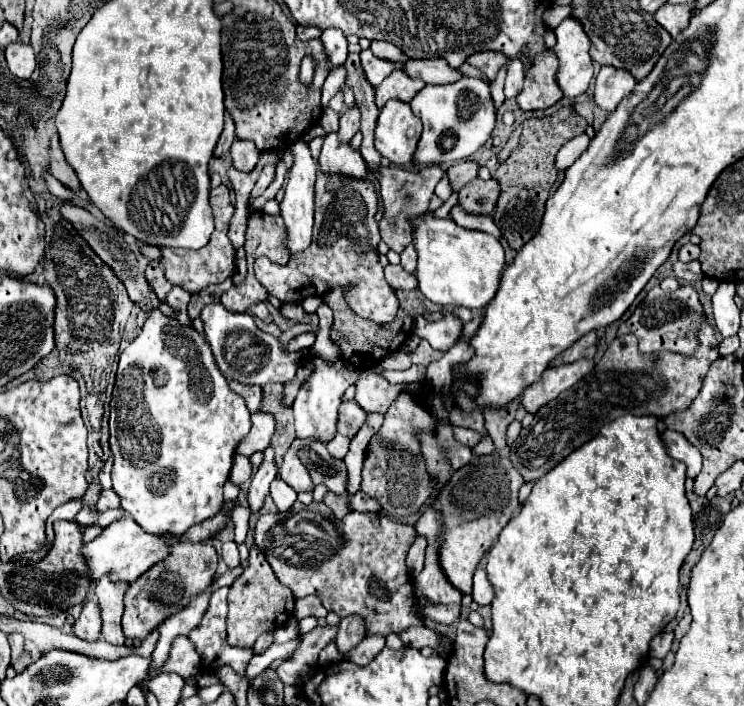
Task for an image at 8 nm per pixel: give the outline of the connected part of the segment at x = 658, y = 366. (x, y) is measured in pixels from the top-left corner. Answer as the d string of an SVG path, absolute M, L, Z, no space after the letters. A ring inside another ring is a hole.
M704 321L698 339L702 343L700 351L692 359L688 359L678 353L644 355L638 351L638 341L632 333L616 337L604 357L596 363L596 369L588 373L588 377L584 377L570 391L562 393L558 399L540 407L534 413L534 421L538 423L522 427L518 439L510 445L512 467L522 473L524 481L538 481L574 449L592 439L604 423L610 423L616 417L628 413L652 413L658 419L664 419L670 413L686 411L700 393L702 379L708 373L710 363L720 357L718 341L708 321Z

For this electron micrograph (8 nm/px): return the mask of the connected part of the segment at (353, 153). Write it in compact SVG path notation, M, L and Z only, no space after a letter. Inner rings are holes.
M328 133L320 153L320 169L330 173L340 173L348 177L366 177L368 165L358 149L350 143L342 143L338 133Z

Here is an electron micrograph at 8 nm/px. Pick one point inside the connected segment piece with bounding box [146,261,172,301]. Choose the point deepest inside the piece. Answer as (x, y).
(154, 274)

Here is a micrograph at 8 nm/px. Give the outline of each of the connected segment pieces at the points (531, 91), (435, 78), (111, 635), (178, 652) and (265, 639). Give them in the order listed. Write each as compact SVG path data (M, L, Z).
M552 51L538 57L538 61L526 73L524 89L516 97L518 105L524 111L546 109L554 105L562 97L562 89L558 87L556 75L558 75L558 57Z
M408 59L402 63L402 71L424 83L454 83L462 77L458 69L450 69L442 59Z
M110 575L98 579L94 593L102 609L102 637L112 645L124 645L126 635L122 631L122 613L124 613L124 593L130 583L112 581Z
M178 637L170 651L170 661L166 661L162 671L176 671L184 679L198 675L198 653L194 653L194 645L190 645L188 637Z
M264 633L260 635L253 647L254 654L262 654L265 650L267 650L270 647L270 645L273 644L273 642L274 636L272 633Z

